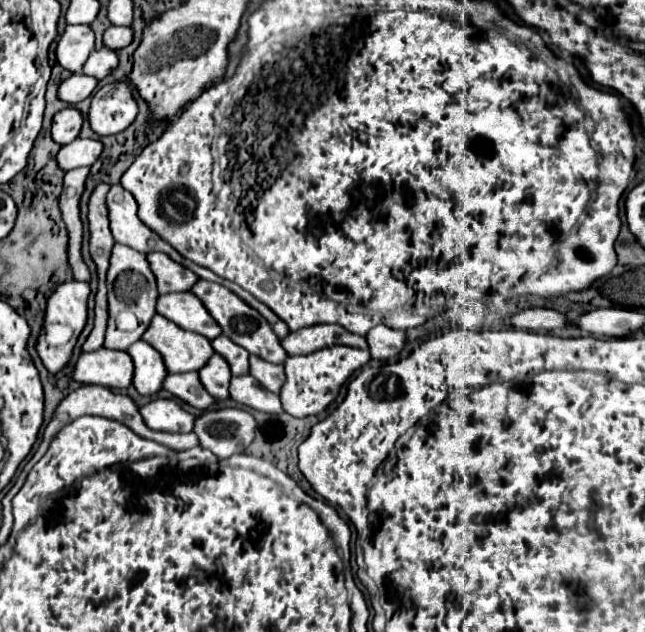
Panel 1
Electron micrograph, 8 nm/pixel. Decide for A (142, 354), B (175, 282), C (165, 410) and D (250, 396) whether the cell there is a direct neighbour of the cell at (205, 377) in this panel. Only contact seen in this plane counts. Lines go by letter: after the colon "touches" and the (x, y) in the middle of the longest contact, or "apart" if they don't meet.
A: apart
B: apart
C: apart
D: touches (228, 386)

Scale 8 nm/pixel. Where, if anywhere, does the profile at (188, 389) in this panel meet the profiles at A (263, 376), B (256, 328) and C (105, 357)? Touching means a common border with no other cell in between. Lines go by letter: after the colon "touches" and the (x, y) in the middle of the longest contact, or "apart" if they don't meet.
A: apart
B: apart
C: apart

